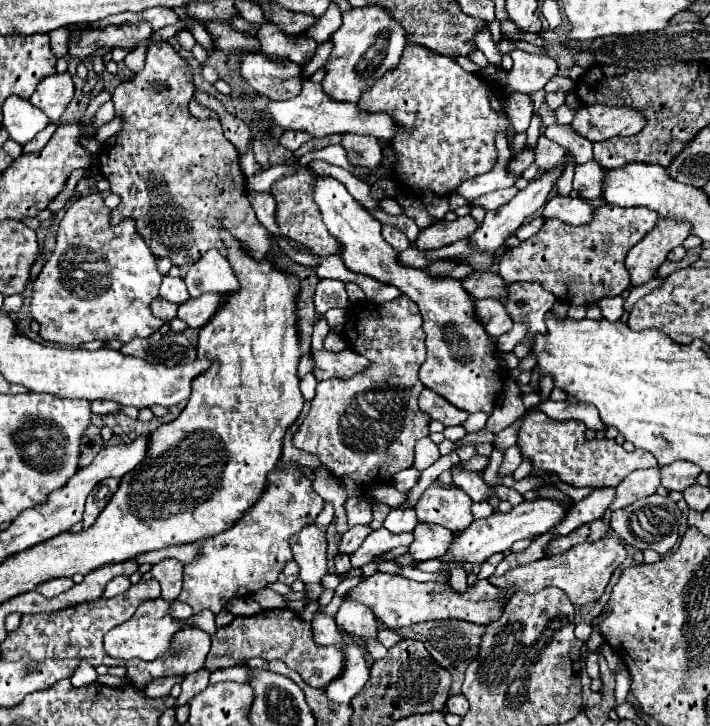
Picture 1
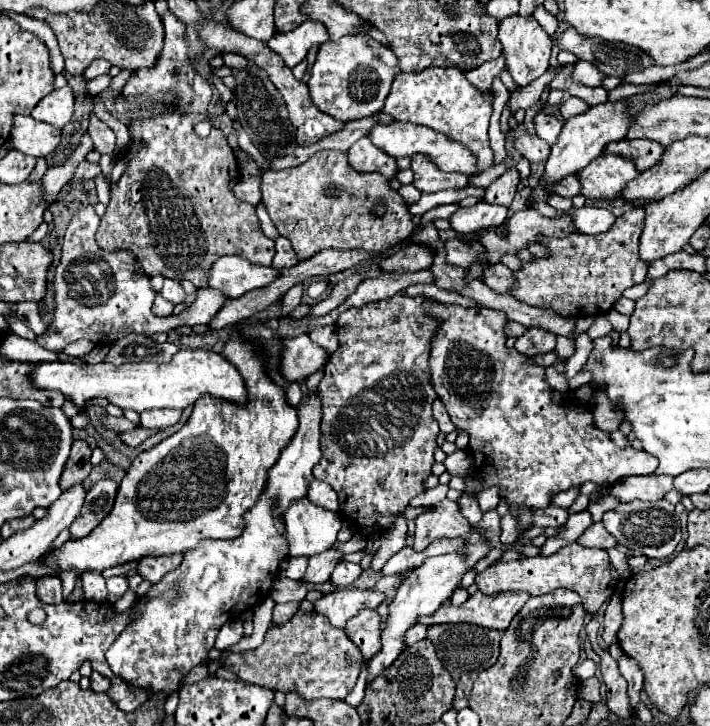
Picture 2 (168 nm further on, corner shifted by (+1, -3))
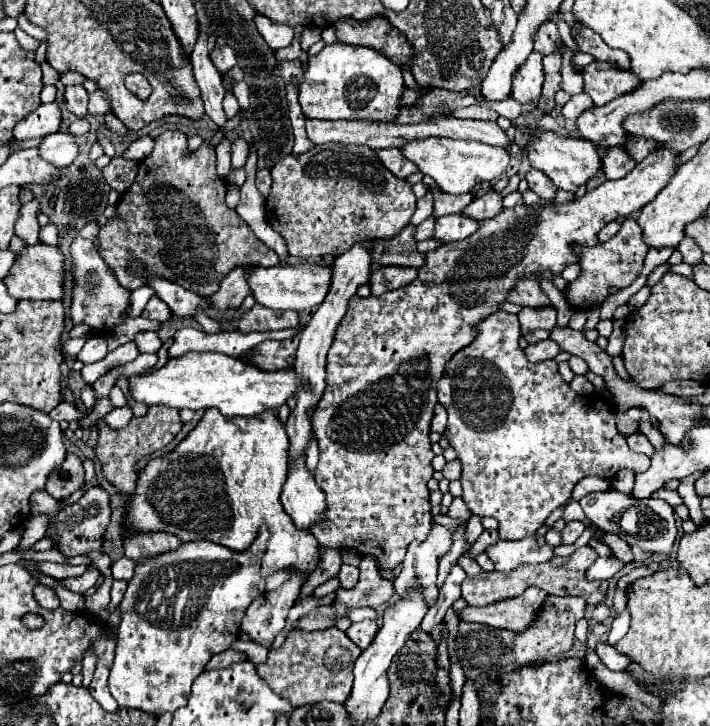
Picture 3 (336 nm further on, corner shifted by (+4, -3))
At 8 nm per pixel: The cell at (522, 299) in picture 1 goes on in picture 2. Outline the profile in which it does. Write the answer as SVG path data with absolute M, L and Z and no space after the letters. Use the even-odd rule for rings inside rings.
M538 326L526 328L526 332L522 336L518 336L516 344L514 344L514 348L524 356L552 352L554 346L556 346L556 336Z

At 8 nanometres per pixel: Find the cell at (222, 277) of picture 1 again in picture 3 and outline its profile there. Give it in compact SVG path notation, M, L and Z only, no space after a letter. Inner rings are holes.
M301 262L295 266L279 264L271 268L257 266L257 268L251 268L249 272L249 286L253 290L255 300L265 308L303 312L303 310L313 310L325 300L331 286L331 276L333 276L331 266L325 266L321 262Z

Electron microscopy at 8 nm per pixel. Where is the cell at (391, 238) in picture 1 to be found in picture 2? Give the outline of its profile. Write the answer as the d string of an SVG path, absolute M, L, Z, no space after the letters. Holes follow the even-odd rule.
M320 150L300 166L288 170L264 172L262 204L266 206L272 224L276 226L280 236L292 242L298 260L308 260L326 248L364 250L370 254L386 252L388 248L408 238L414 230L414 224L410 220L412 216L408 212L406 202L396 190L388 186L388 180L382 178L380 174L358 174L356 170L350 170L346 162L346 152L340 150Z

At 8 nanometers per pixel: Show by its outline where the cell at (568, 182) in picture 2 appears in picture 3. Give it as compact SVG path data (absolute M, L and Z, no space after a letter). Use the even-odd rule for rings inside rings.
M529 170L525 174L525 180L529 184L529 190L533 190L537 196L541 196L543 200L551 202L555 198L555 192L557 192L557 186L551 182L551 178L547 178L547 174L543 174L541 170Z

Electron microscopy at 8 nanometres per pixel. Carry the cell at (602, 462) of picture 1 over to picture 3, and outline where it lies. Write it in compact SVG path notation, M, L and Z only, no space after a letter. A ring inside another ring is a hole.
M499 312L491 318L485 318L481 324L479 324L479 334L475 338L475 342L467 348L463 348L459 354L455 354L447 366L447 374L439 380L439 404L447 410L449 414L449 422L447 422L447 430L445 430L445 436L449 440L449 444L455 448L457 452L457 458L463 466L463 472L461 472L461 486L463 486L463 500L467 504L467 508L475 514L475 516L491 516L499 522L499 538L501 540L519 540L519 538L525 538L525 536L531 536L535 534L547 520L547 516L563 506L569 498L571 498L571 492L573 492L573 486L585 478L585 476L599 476L599 478L607 478L611 480L619 470L623 468L629 468L633 470L635 474L637 472L643 472L647 470L649 466L649 458L645 454L637 454L633 452L629 446L627 446L627 440L623 434L619 434L617 426L615 426L615 414L611 412L611 404L605 400L605 396L601 394L587 394L587 396L581 396L577 392L573 392L569 388L569 384L561 378L559 370L557 370L557 362L551 360L551 362L541 362L539 366L527 362L523 350L519 348L519 338L521 338L521 332L519 332L519 320L515 314L509 314L509 312Z

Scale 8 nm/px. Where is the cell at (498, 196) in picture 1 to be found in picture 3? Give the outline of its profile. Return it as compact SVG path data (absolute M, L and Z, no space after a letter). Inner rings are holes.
M449 214L449 216L437 218L433 238L443 244L465 240L477 230L477 226L479 226L479 222L475 222L471 218L463 218L463 214Z

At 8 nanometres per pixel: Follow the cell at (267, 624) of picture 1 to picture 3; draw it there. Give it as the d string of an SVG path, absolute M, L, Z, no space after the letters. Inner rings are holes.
M339 628L317 630L311 634L301 634L299 630L295 634L289 634L281 648L273 648L267 662L257 666L257 672L279 696L287 698L295 708L319 700L345 702L351 694L353 664L359 654L361 650L357 648L357 644L353 644ZM331 646L339 646L337 658L333 658L333 662L327 660L327 652L331 650Z

